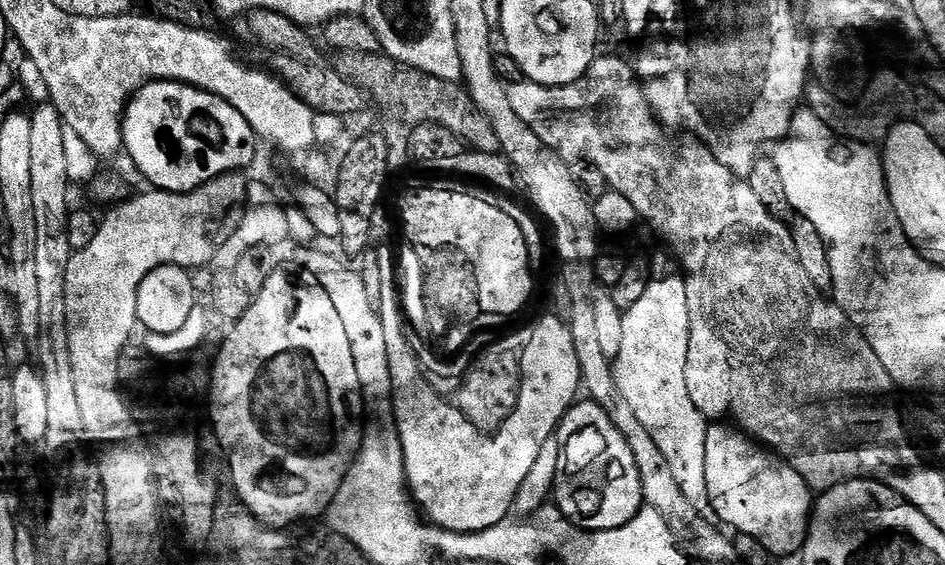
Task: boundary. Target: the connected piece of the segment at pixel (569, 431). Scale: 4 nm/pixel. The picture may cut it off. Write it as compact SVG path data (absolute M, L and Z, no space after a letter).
M591 402L573 404L560 421L558 436L562 443L554 489L556 507L573 526L585 532L626 526L645 507L642 478L630 446L626 446L606 410Z

